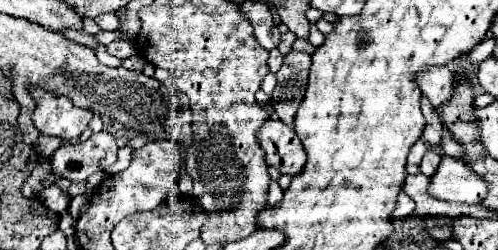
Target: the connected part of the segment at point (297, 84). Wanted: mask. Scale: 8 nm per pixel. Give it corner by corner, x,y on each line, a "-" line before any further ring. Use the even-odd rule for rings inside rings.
290,51
276,73
278,85
272,91
272,103
274,103
272,107
278,119
284,121
286,125
292,125
296,109
304,99
310,65
312,65
312,57
308,53

